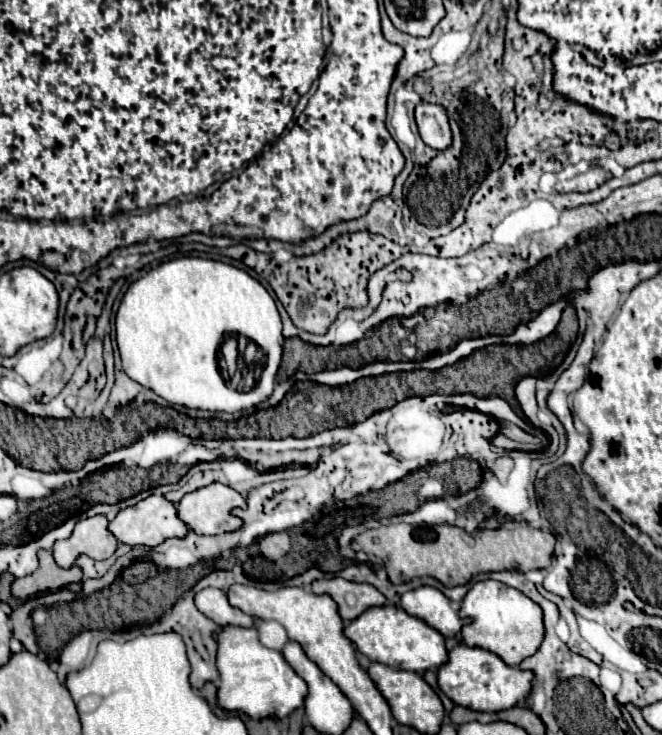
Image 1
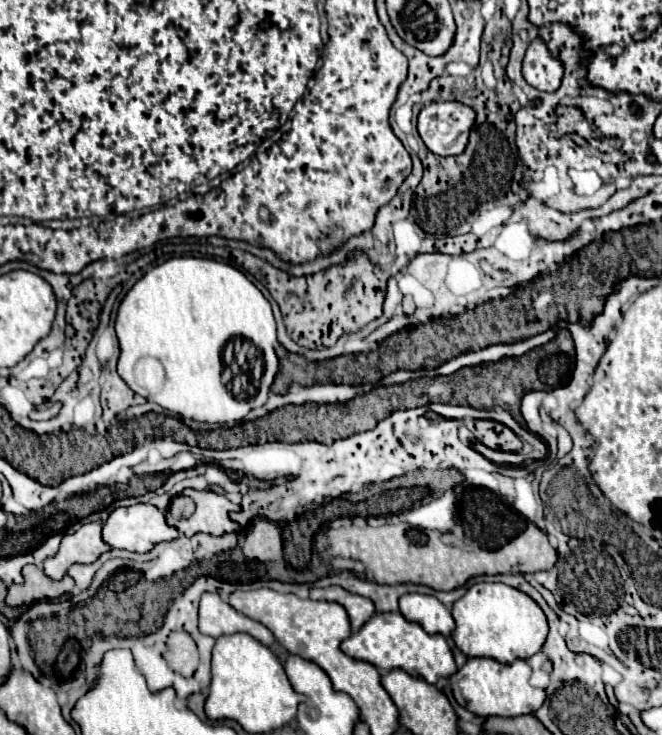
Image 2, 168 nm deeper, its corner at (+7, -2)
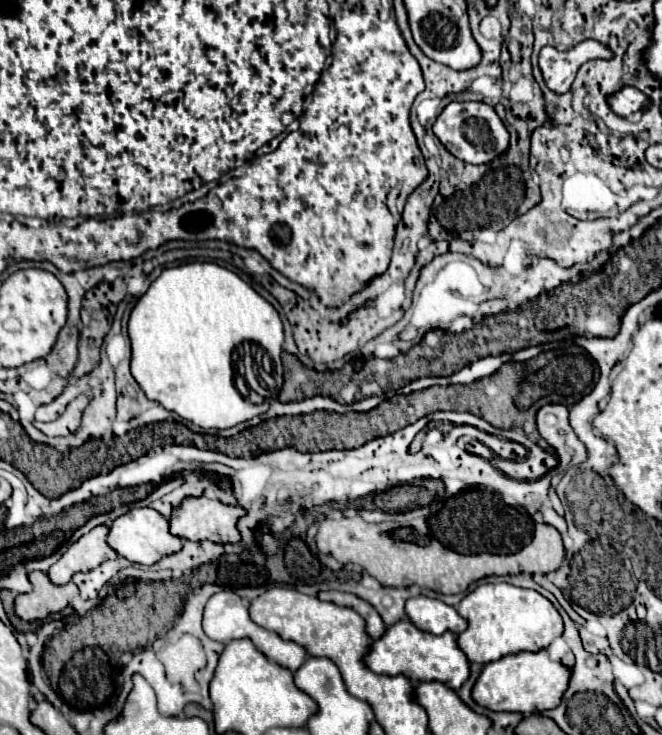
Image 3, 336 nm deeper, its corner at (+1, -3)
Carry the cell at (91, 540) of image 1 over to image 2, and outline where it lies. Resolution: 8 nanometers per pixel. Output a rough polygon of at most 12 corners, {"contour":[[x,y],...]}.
{"contour":[[101,523],[65,535],[45,573],[61,579],[73,563],[93,563],[111,547]]}

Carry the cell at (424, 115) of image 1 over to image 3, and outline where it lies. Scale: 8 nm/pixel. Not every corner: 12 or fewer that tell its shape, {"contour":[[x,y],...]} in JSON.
{"contour":[[451,102],[433,132],[467,164],[509,148],[509,130],[493,106]]}

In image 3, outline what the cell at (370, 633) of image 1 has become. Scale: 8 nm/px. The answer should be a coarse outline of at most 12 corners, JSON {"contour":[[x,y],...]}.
{"contour":[[409,620],[387,628],[365,662],[377,674],[459,690],[469,660],[453,632]]}

